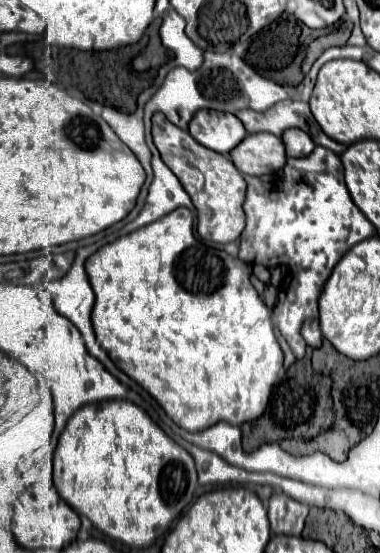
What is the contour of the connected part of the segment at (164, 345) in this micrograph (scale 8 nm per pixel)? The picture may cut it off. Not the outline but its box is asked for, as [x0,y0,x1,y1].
[86,207,284,431]

